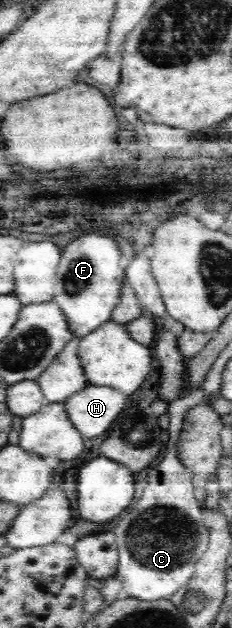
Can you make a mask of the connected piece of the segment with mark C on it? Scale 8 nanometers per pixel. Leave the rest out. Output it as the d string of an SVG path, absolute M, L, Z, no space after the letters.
M201 384L197 388L193 388L189 394L168 403L169 440L165 443L165 454L149 467L147 486L145 486L141 498L133 502L123 518L119 520L119 524L112 529L119 547L117 574L127 597L144 601L170 599L175 592L180 591L188 584L188 580L194 575L195 564L207 550L209 529L205 527L201 505L195 499L197 486L193 485L193 474L181 463L176 450L185 413L191 407L204 401L206 398Z

